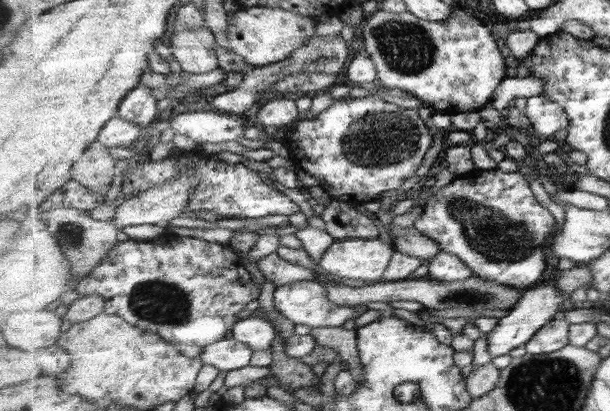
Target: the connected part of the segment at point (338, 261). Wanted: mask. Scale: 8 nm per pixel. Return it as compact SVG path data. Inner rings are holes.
M346 239L335 240L335 243L326 251L323 260L319 262L326 274L352 280L381 282L393 256L398 252L396 246L384 243L381 239Z

